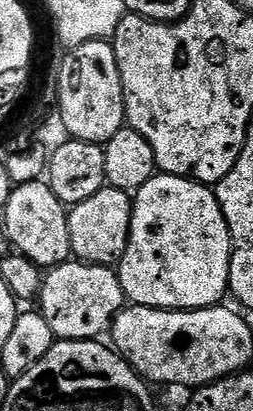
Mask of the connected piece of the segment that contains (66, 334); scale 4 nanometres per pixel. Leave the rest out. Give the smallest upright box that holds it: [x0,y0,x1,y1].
[38,259,125,341]

